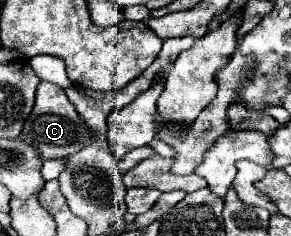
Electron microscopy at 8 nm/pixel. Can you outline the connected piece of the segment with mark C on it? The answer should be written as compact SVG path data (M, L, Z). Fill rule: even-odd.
M42 81L36 91L36 105L34 105L30 117L26 119L20 137L28 145L36 147L40 151L42 159L58 159L58 157L68 157L68 155L78 153L78 149L82 149L82 145L90 145L90 141L94 139L94 133L82 121L78 111L74 109L74 105L68 101L64 89L50 81Z

